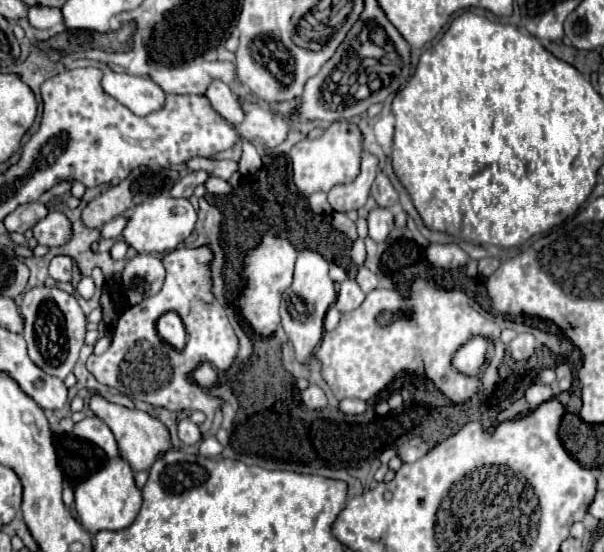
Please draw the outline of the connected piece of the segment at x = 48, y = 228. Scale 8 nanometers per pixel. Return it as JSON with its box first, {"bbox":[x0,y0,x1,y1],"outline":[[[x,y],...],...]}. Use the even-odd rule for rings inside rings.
{"bbox":[34,211,72,247],"outline":[[[50,211],[42,221],[34,225],[34,237],[40,245],[60,247],[72,239],[72,223],[62,211]]]}

